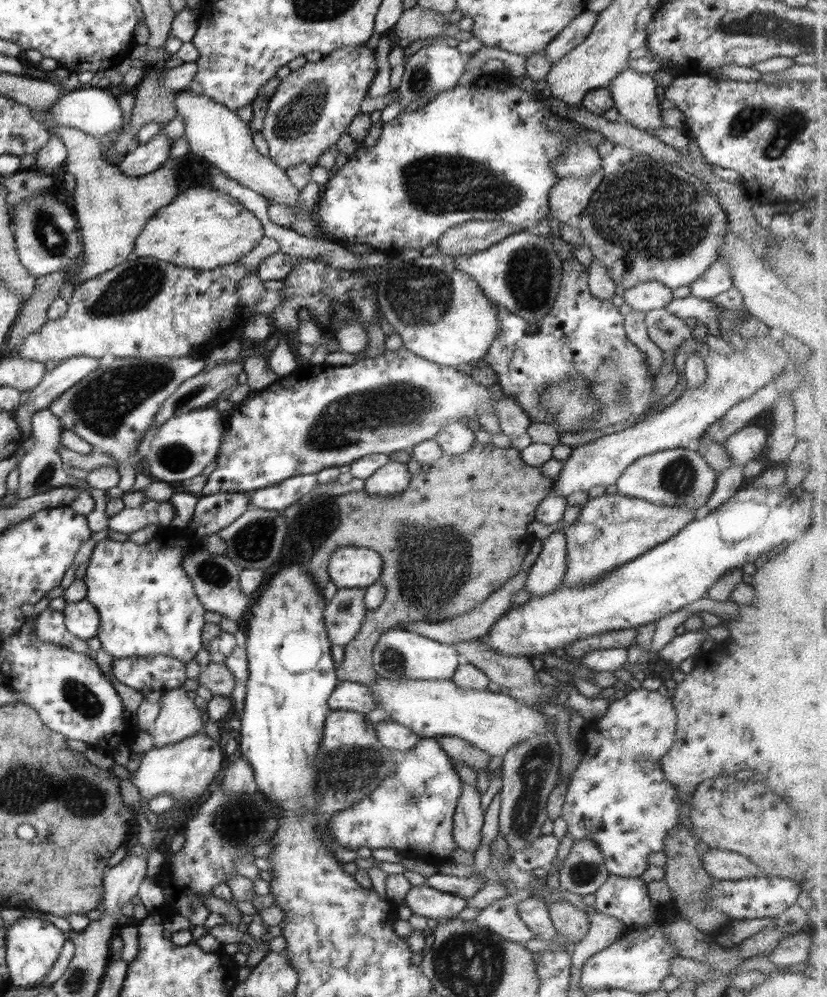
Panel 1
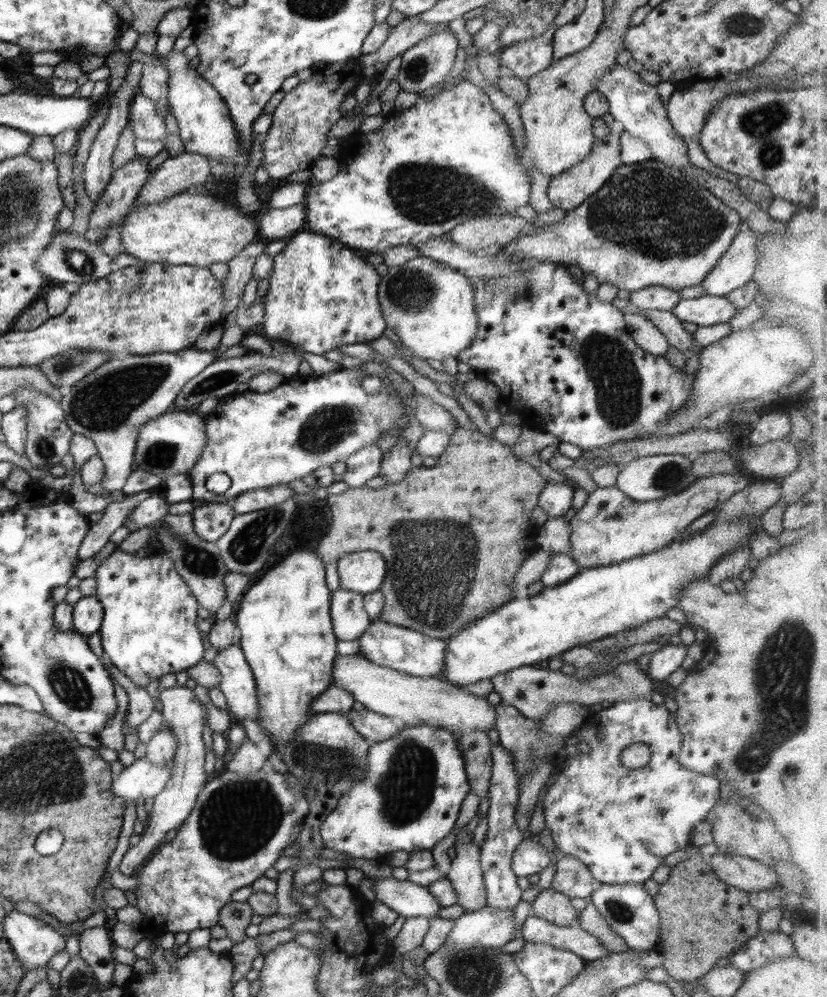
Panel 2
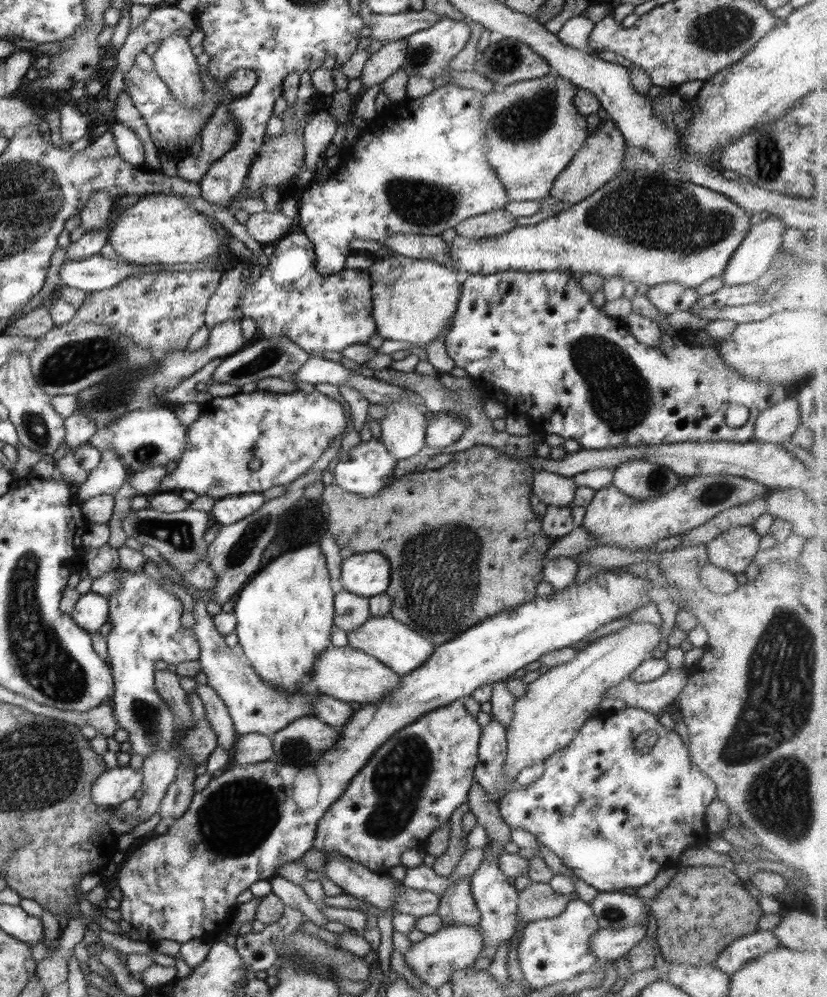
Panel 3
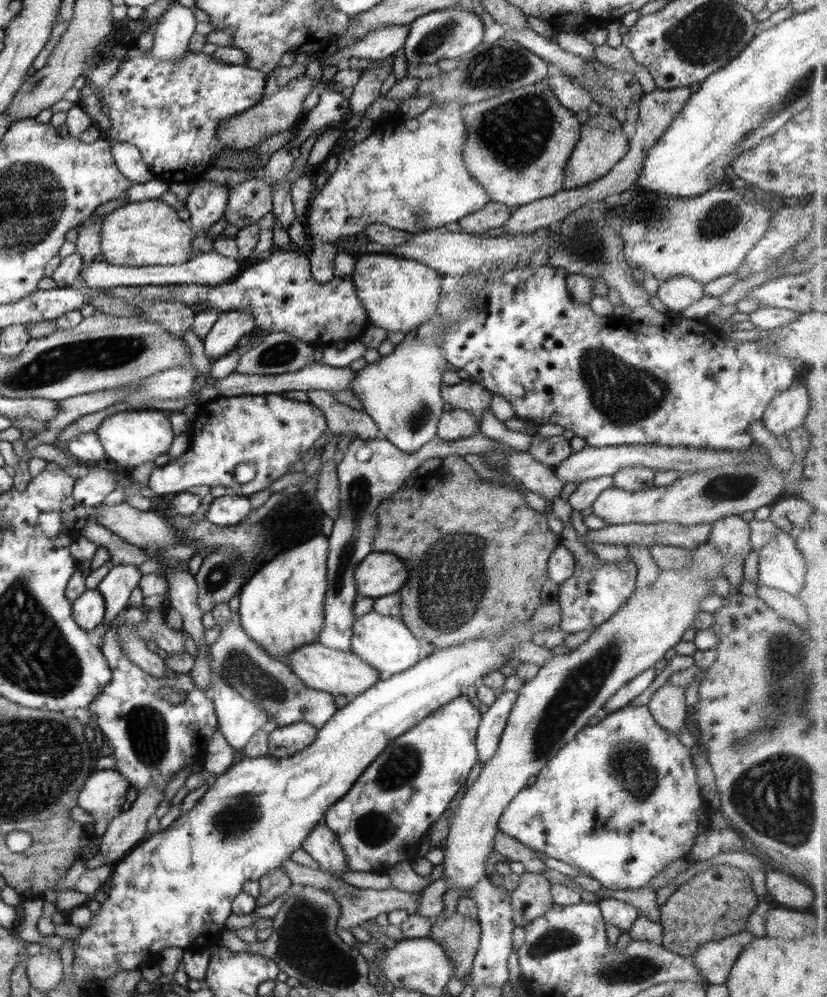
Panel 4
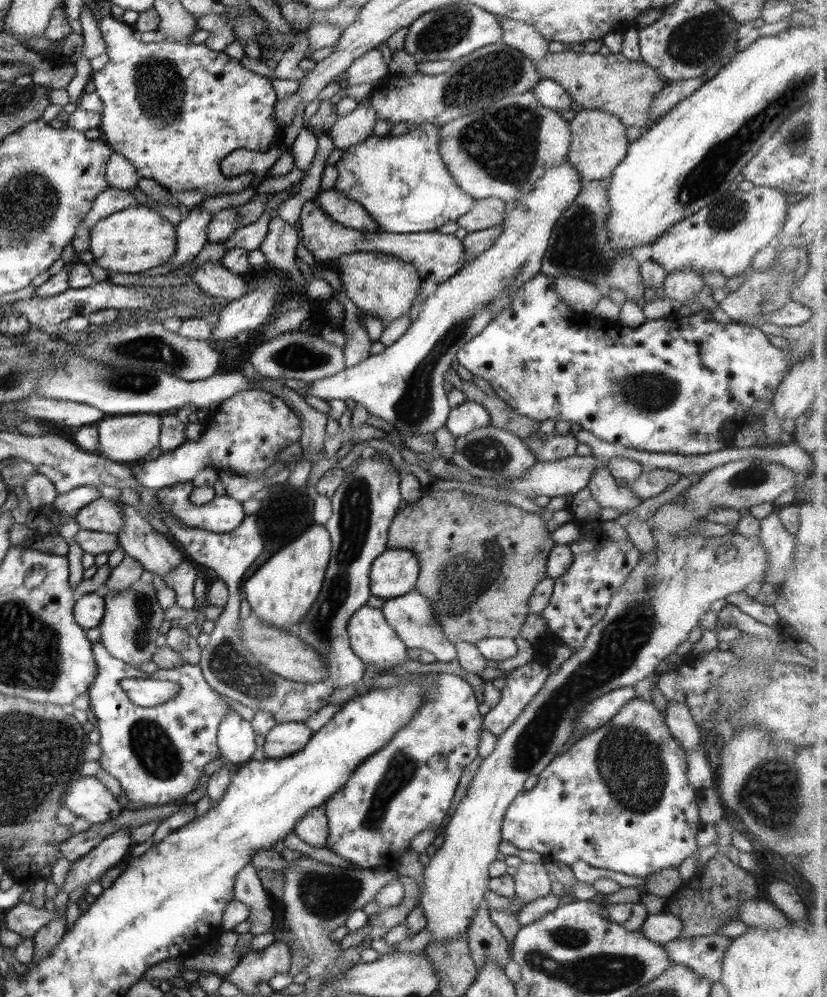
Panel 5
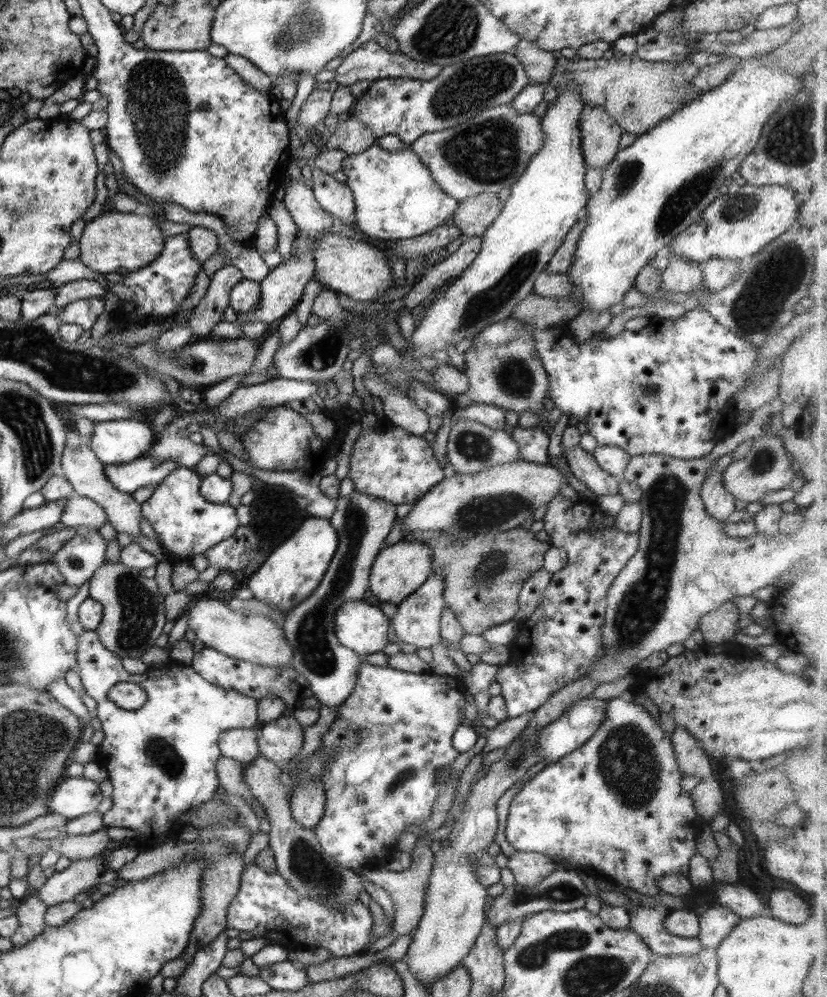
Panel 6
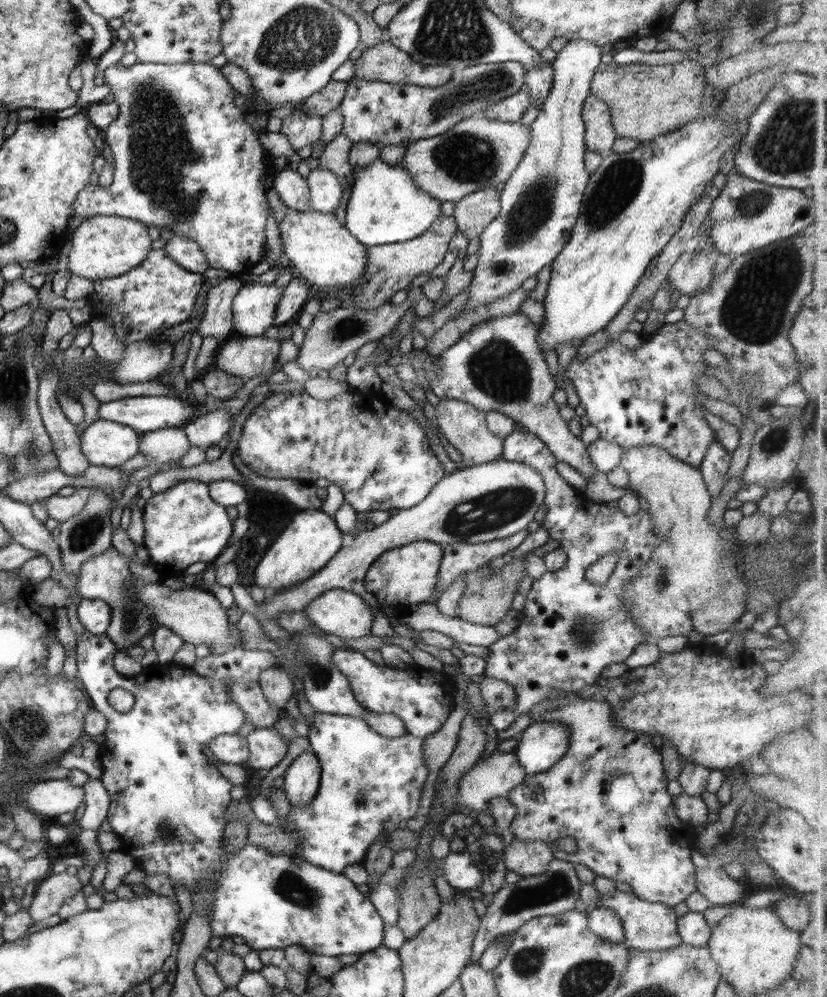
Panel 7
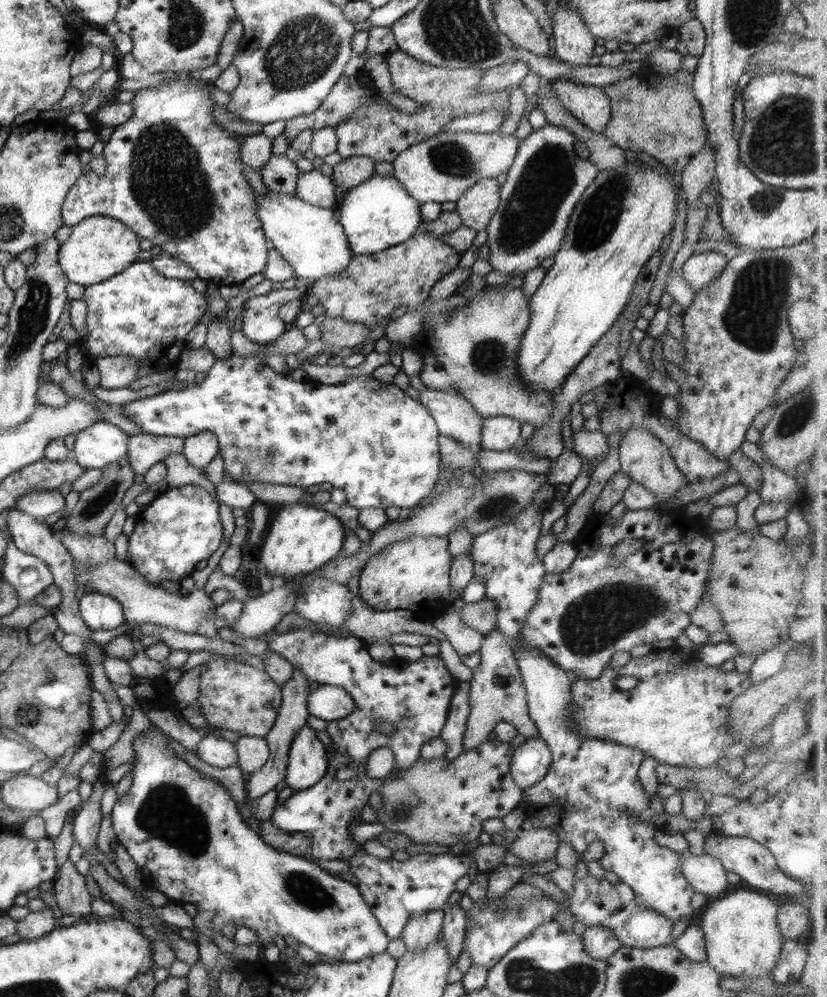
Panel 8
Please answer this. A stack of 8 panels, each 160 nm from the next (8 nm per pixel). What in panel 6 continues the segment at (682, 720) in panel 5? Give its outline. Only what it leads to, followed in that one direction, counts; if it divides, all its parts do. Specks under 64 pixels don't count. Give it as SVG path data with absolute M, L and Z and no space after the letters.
M676 725L671 734L678 766L684 775L696 775L702 780L711 776L711 759L701 744L683 726Z

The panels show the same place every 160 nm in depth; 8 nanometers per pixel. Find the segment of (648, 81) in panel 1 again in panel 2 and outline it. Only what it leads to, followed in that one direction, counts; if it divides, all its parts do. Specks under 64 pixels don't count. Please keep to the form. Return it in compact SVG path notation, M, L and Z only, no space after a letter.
M616 64L604 73L594 91L600 92L608 100L608 112L615 120L622 122L623 130L640 140L644 138L644 142L652 148L654 160L678 170L694 166L687 156L688 148L684 138L674 130L673 124L667 117L667 102L659 96L655 85L644 82L637 72L627 66Z

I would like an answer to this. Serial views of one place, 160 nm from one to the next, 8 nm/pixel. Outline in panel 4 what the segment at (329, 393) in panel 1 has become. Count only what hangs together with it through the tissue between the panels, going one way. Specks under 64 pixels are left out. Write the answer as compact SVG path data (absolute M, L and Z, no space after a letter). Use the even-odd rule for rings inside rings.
M279 394L244 395L222 397L213 401L198 403L198 411L193 421L189 423L189 447L176 459L171 459L164 466L157 466L149 476L147 486L152 488L156 496L171 497L177 493L189 491L192 486L225 486L234 495L250 497L269 488L280 476L292 472L302 463L304 452L321 443L324 431L327 429L325 414L310 402L293 401ZM238 464L249 464L256 468L253 480L240 484L234 478L234 468Z

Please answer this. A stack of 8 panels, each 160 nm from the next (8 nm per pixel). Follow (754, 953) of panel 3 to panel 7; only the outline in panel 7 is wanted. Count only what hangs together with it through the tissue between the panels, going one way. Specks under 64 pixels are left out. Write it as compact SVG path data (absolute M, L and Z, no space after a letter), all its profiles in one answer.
M617 890L608 894L599 894L597 907L612 909L622 921L626 944L638 951L670 950L683 944L678 934L678 917L672 907L659 902L648 902L634 893Z

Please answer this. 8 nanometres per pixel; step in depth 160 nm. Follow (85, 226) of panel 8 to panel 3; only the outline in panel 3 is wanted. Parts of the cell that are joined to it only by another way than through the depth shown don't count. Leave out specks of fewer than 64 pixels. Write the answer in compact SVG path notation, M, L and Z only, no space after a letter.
M152 193L116 216L109 232L114 250L133 264L180 264L213 260L224 251L219 232L204 213L198 212L179 195Z

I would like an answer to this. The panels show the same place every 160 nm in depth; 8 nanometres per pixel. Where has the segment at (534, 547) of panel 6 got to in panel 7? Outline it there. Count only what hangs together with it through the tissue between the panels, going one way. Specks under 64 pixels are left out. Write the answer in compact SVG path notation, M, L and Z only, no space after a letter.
M550 539L544 546L534 548L534 550L526 552L526 554L514 558L512 562L504 564L502 568L492 570L492 568L488 568L489 564L484 564L484 566L478 568L478 570L464 573L466 584L456 608L457 616L472 624L480 623L481 626L496 626L502 618L508 614L508 611L511 609L513 598L518 596L517 588L520 579L527 576L526 564L524 564L526 563L526 559L531 555L543 558L546 554L557 550L559 547L560 543L558 543L558 541Z

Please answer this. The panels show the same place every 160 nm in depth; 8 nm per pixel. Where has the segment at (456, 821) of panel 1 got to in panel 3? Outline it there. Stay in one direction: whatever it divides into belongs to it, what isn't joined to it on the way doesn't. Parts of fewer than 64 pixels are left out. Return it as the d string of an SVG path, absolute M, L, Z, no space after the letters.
M470 877L452 883L444 891L436 913L443 920L443 926L470 925L475 927L481 921L475 898L472 894Z

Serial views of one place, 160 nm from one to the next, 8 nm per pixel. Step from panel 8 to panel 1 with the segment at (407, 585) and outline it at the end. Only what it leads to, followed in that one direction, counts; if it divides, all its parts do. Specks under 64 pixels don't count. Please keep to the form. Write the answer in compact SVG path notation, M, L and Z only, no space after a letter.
M342 546L328 560L328 580L339 589L364 588L381 580L383 564L374 550Z

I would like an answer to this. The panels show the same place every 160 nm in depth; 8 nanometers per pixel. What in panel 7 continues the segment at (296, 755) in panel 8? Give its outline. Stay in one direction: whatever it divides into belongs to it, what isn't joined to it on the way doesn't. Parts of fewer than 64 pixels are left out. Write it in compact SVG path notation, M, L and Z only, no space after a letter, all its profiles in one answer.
M310 747L291 763L284 774L284 792L292 806L306 806L316 796L321 778L318 757Z

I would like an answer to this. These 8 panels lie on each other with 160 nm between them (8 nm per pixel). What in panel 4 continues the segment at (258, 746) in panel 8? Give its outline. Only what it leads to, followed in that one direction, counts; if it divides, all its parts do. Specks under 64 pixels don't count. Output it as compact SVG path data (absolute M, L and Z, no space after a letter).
M297 722L276 726L269 735L270 757L290 758L315 741L317 728L310 723Z

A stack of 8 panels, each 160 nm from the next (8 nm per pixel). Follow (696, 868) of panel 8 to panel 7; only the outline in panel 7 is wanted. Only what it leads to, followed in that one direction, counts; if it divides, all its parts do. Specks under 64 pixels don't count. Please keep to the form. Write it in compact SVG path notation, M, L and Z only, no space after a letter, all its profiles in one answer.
M708 865L704 869L697 868L697 891L701 892L712 905L732 905L740 903L740 900L746 896L744 892L744 886L737 880L732 879L728 873L726 873L724 867L714 867Z

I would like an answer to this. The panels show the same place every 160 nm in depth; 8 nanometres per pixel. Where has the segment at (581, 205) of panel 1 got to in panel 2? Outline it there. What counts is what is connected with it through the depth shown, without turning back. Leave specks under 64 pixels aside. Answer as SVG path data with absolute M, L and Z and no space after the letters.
M610 134L608 137L600 139L600 141L596 140L588 159L584 159L577 166L572 166L562 174L551 177L547 195L553 206L568 213L580 206L591 194L608 185L610 176L623 165L619 142L620 138L616 134Z

